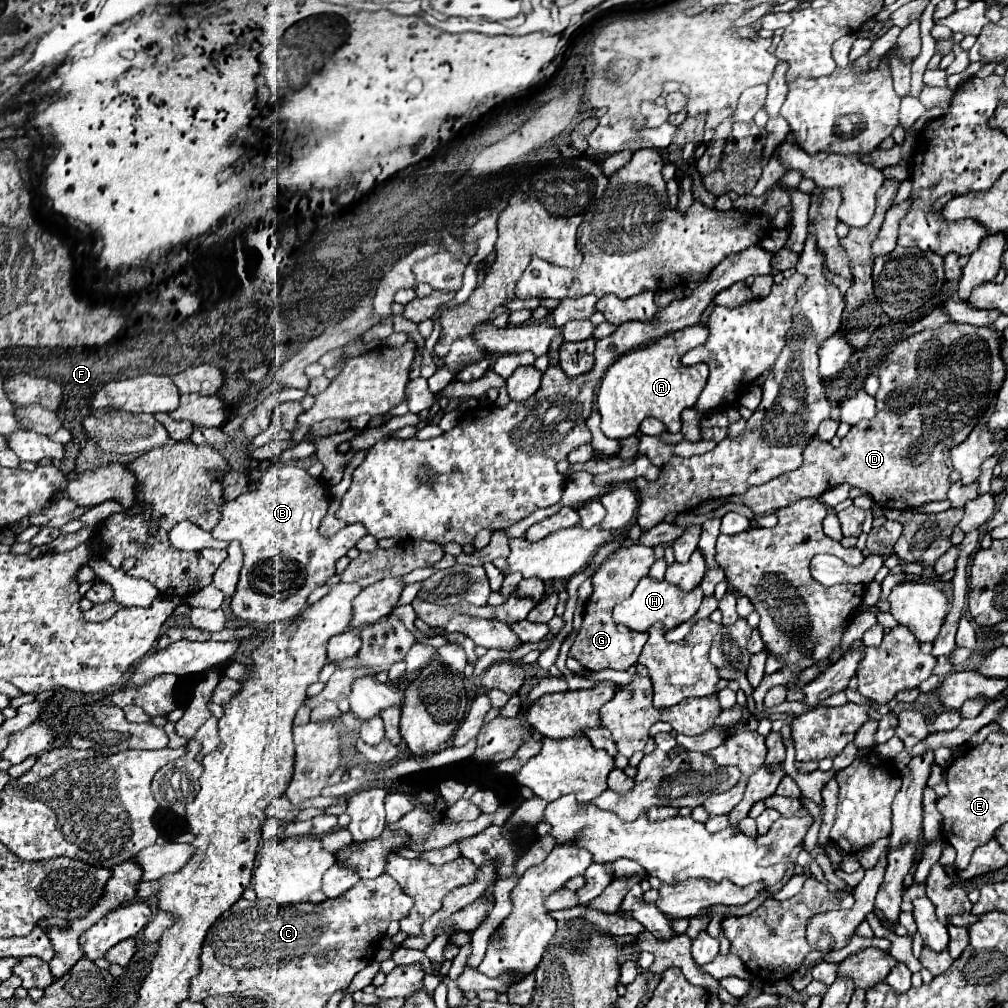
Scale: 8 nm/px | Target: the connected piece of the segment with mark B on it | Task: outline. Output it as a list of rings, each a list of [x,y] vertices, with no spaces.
[[[274,464],[252,492],[222,506],[218,526],[212,536],[218,540],[240,540],[244,566],[232,596],[232,612],[250,624],[274,624],[300,614],[306,598],[336,574],[336,560],[364,538],[366,528],[350,524],[326,538],[318,532],[320,520],[328,512],[326,486],[294,464]]]

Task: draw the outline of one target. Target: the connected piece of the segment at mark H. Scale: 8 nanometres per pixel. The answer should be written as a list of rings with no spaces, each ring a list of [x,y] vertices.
[[[644,576],[640,580],[640,584],[636,586],[636,590],[632,592],[632,596],[614,608],[614,622],[624,624],[638,632],[648,632],[650,626],[654,626],[656,622],[662,622],[666,630],[672,630],[674,626],[690,620],[696,614],[702,598],[704,598],[704,594],[702,594],[700,586],[690,592],[684,592],[678,586],[668,584],[666,580],[654,580],[650,576]]]

